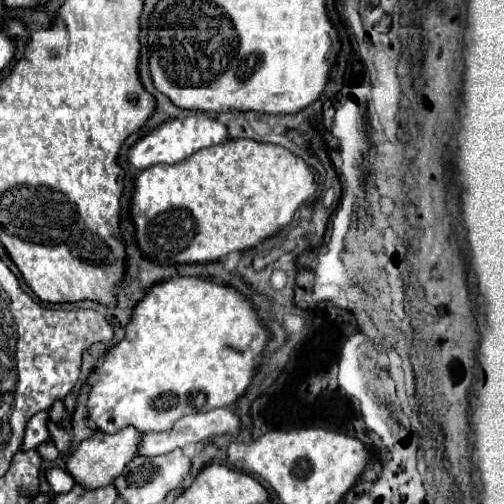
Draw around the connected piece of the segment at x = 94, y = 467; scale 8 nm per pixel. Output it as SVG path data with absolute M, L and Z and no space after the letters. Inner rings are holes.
M132 427L120 429L112 435L94 433L90 439L82 441L68 457L66 457L66 469L72 475L72 479L82 485L84 489L100 489L104 485L110 485L112 475L120 475L120 471L136 457L136 443L140 441L140 433L132 431Z

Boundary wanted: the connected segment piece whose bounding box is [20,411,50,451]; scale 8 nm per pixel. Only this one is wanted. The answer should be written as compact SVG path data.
M42 411L42 413L36 413L28 425L26 425L26 435L24 435L24 443L22 443L22 451L28 451L28 449L34 449L38 447L42 441L46 441L50 435L48 435L48 429L46 429L46 421L48 421L48 413Z

